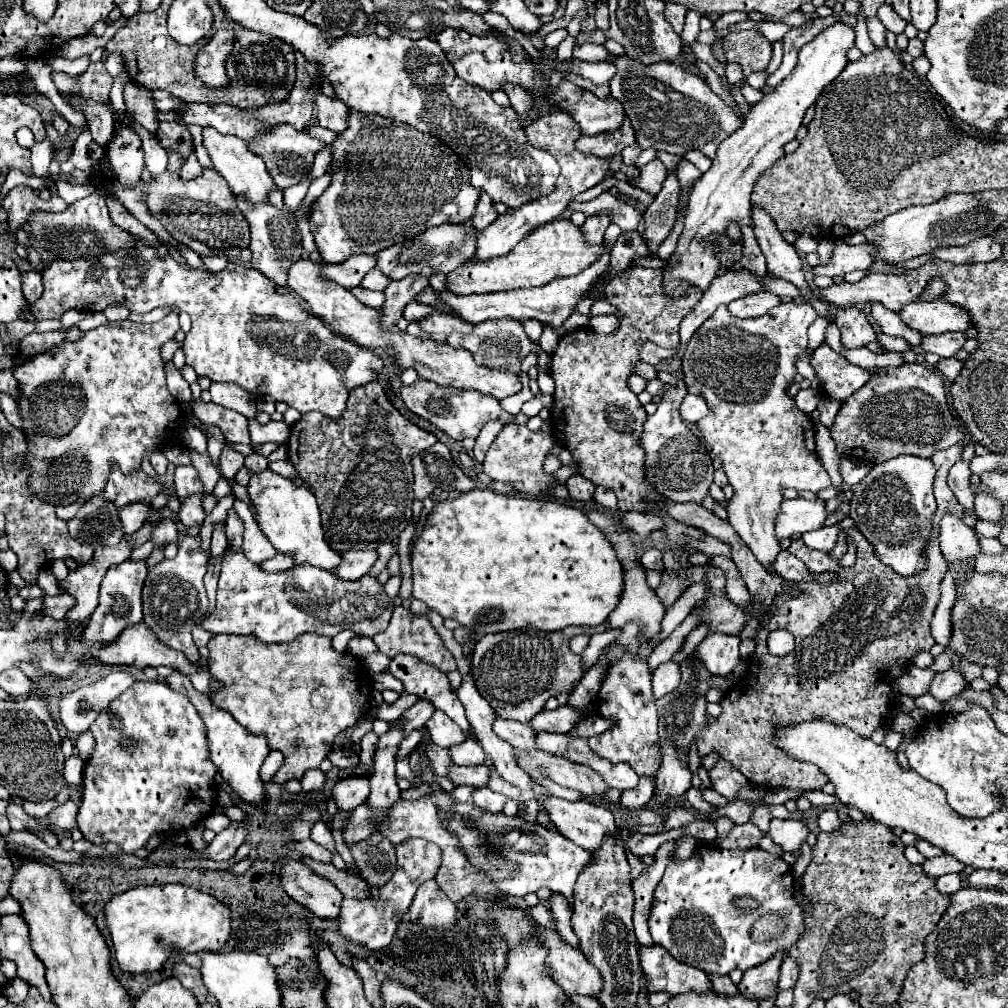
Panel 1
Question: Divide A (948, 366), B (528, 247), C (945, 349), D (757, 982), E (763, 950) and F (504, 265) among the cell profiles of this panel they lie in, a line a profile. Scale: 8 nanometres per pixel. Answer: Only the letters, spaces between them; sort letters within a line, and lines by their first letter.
A
B F
C
D
E

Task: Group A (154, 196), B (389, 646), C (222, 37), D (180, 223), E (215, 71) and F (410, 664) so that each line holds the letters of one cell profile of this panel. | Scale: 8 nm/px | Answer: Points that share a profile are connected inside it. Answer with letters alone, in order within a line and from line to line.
A D
B
C E
F

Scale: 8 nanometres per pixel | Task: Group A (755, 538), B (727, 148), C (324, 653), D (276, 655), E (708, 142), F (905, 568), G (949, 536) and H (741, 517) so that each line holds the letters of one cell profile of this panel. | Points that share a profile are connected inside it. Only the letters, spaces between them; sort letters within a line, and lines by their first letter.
A H
B
C D
E
F
G

